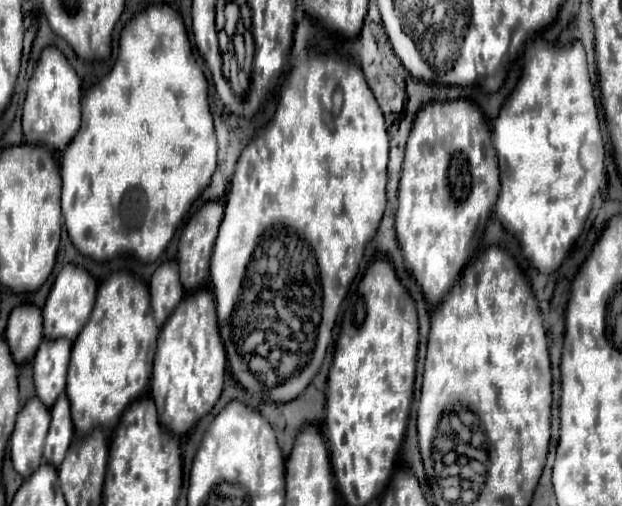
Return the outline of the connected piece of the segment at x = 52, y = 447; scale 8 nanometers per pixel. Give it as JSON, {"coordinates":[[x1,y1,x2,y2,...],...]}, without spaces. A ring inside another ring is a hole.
{"coordinates":[[61,395,51,407,51,425,45,439,43,461,59,467,65,457,65,451,71,445,71,439,73,439,73,419,69,411,69,399,67,395]]}

